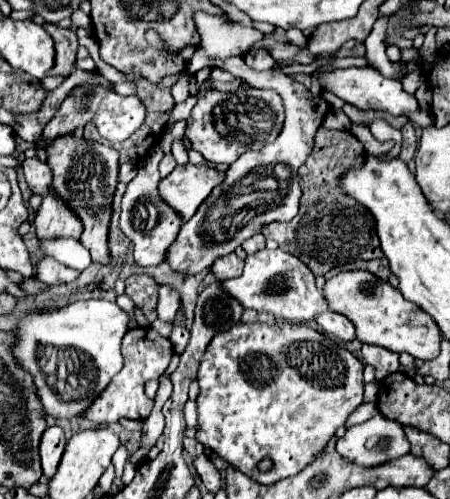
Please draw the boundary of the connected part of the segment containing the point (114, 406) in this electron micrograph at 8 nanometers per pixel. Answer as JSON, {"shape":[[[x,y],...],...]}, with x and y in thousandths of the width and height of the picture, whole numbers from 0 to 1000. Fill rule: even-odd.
{"shape":[[[324,655],[289,659],[271,679],[271,711],[276,711],[271,743],[231,780],[222,800],[213,800],[204,808],[204,816],[187,828],[187,836],[218,848],[218,852],[258,848],[271,836],[320,844],[333,832],[338,816],[342,816],[342,800],[329,800],[324,788],[320,788],[320,768],[333,764],[333,760],[351,760],[369,743],[369,735],[378,731],[382,707],[387,703],[382,703],[378,679],[351,671],[338,655],[329,655],[329,659]]]}

